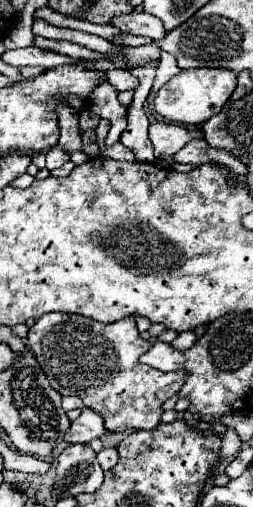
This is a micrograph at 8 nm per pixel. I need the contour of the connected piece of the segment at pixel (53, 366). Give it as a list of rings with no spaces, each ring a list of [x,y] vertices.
[[[73,314],[71,322],[65,322],[65,318],[39,318],[29,328],[27,346],[35,352],[49,384],[63,396],[79,396],[87,408],[103,414],[105,428],[111,432],[153,430],[161,422],[161,404],[179,392],[185,378],[183,372],[159,372],[139,362],[139,356],[147,352],[151,342],[141,338],[133,316],[125,316],[111,324],[101,324],[79,314]]]

